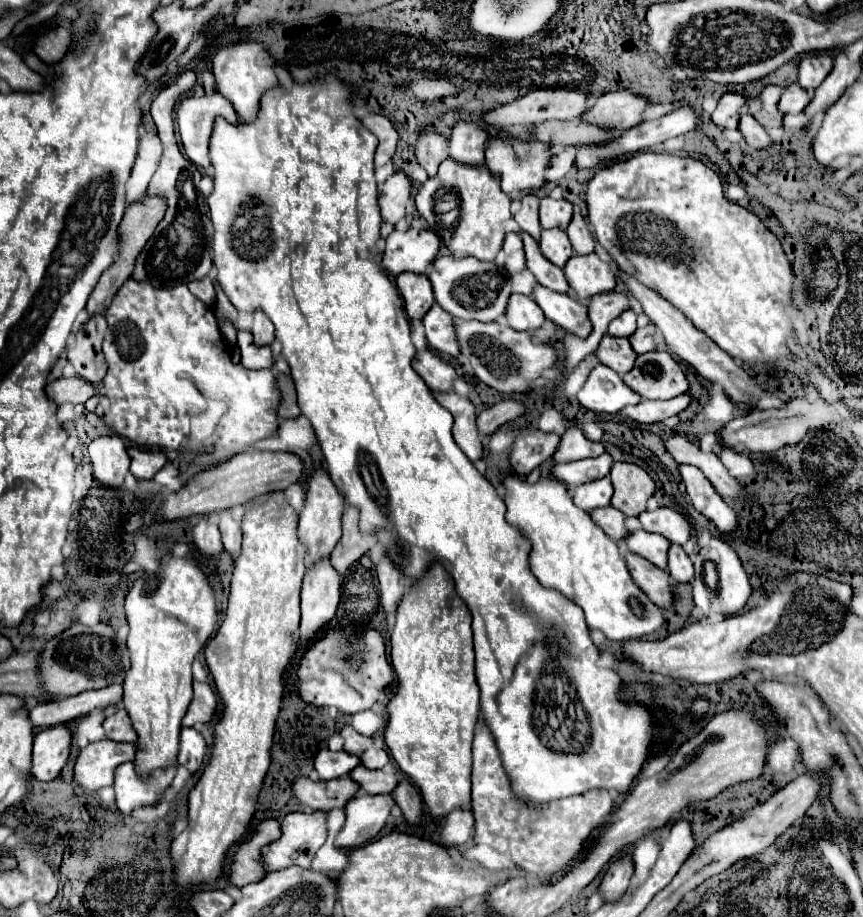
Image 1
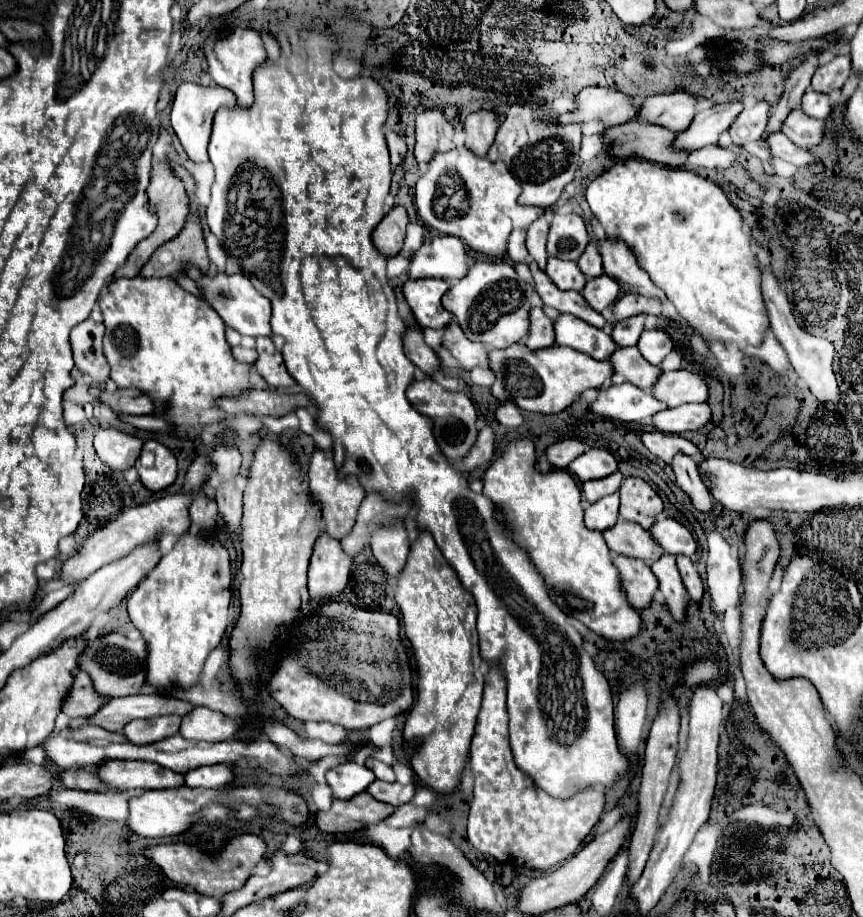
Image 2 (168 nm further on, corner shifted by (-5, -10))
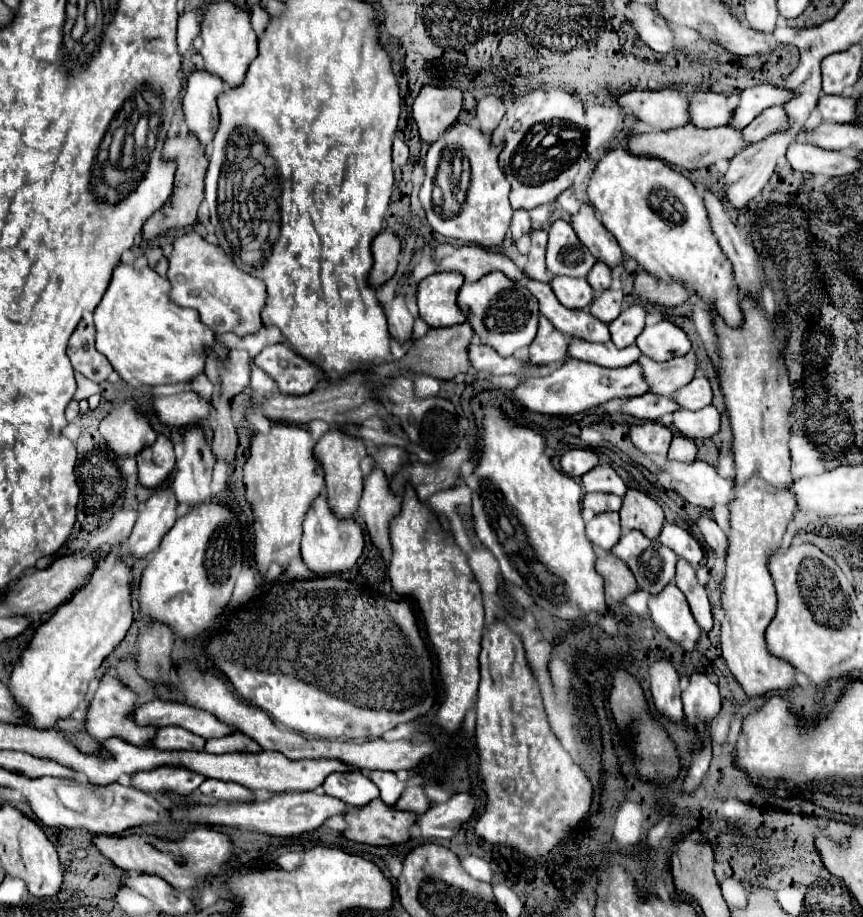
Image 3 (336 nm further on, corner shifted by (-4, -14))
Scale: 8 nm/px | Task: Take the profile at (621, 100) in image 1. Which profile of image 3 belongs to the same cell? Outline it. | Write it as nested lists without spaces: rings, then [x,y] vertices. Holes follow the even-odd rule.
[[[693,93],[689,117],[697,127],[721,127],[731,121],[735,103],[729,105],[729,97],[723,93]]]

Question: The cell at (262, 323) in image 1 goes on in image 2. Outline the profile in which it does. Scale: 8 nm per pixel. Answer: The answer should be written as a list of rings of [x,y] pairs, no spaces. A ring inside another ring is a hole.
[[[218,273],[216,277],[208,277],[204,275],[198,285],[204,291],[206,301],[210,303],[212,309],[218,311],[218,315],[224,319],[226,325],[230,325],[232,329],[236,329],[242,335],[250,335],[250,337],[260,337],[260,335],[272,335],[270,329],[270,303],[264,295],[260,295],[248,277],[244,275],[222,275]]]

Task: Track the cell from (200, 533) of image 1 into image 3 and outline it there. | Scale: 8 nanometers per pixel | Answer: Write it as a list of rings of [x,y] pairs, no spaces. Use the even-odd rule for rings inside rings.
[[[193,425],[183,435],[185,453],[175,465],[173,491],[177,501],[197,505],[209,501],[211,495],[211,471],[215,455],[205,441],[205,433],[199,425]]]

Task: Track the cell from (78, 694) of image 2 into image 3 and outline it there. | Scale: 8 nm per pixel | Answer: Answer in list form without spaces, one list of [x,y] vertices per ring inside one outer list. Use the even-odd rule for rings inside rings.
[[[105,675],[99,681],[99,689],[91,699],[91,707],[89,707],[87,721],[85,721],[87,733],[91,737],[95,737],[97,741],[103,741],[109,737],[119,737],[119,739],[127,739],[127,743],[151,747],[151,739],[155,739],[157,727],[135,727],[135,723],[131,723],[131,711],[135,711],[135,703],[139,703],[139,697],[125,683],[121,683],[119,677]]]

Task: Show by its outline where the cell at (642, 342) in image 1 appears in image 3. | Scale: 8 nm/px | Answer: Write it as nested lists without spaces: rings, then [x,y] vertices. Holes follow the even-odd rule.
[[[663,319],[657,325],[647,325],[641,331],[641,335],[637,337],[637,347],[643,355],[655,361],[665,361],[687,355],[691,351],[691,341],[687,339],[683,329]]]

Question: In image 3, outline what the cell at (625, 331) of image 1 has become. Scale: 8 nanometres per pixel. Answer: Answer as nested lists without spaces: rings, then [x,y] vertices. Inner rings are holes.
[[[639,303],[629,305],[627,309],[623,309],[621,315],[613,323],[609,323],[611,341],[621,349],[627,347],[627,345],[633,345],[637,335],[645,327],[645,315],[647,315],[647,311]]]

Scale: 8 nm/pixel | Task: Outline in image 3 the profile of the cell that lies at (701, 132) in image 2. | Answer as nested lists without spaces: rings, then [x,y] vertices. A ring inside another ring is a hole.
[[[763,83],[763,85],[755,85],[749,87],[741,93],[741,101],[739,107],[735,109],[735,115],[731,119],[731,127],[735,129],[743,129],[747,127],[757,115],[761,115],[767,107],[773,105],[785,105],[789,99],[793,99],[797,93],[795,91],[787,91],[783,87],[771,85],[771,83]]]

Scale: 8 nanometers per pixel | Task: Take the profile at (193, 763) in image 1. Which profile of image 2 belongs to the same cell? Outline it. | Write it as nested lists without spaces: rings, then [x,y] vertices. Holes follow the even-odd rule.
[[[216,763],[212,767],[196,767],[196,771],[188,771],[188,775],[184,775],[184,783],[188,787],[218,789],[230,781],[232,781],[232,771],[224,763]]]

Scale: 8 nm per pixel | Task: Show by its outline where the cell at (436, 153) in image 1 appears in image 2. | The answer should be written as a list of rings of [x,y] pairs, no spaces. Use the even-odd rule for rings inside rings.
[[[436,109],[422,111],[416,119],[416,147],[414,155],[418,163],[428,163],[436,151],[452,151],[454,129]]]

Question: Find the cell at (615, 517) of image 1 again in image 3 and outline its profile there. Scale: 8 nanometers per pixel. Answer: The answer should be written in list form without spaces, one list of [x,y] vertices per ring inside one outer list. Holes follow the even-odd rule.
[[[639,531],[623,533],[611,553],[627,563],[639,591],[645,591],[647,595],[659,595],[663,587],[675,581],[677,555]]]

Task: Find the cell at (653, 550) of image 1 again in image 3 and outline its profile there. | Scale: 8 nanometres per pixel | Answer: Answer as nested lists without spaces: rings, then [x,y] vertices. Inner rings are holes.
[[[675,583],[649,599],[649,611],[657,629],[661,629],[675,643],[695,643],[701,637],[701,627],[695,623],[683,593],[679,593]]]

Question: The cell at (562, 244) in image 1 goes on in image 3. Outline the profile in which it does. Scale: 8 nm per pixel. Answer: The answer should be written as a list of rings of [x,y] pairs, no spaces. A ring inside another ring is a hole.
[[[555,277],[551,289],[561,301],[561,305],[565,305],[567,309],[585,309],[595,299],[595,293],[585,279]]]

